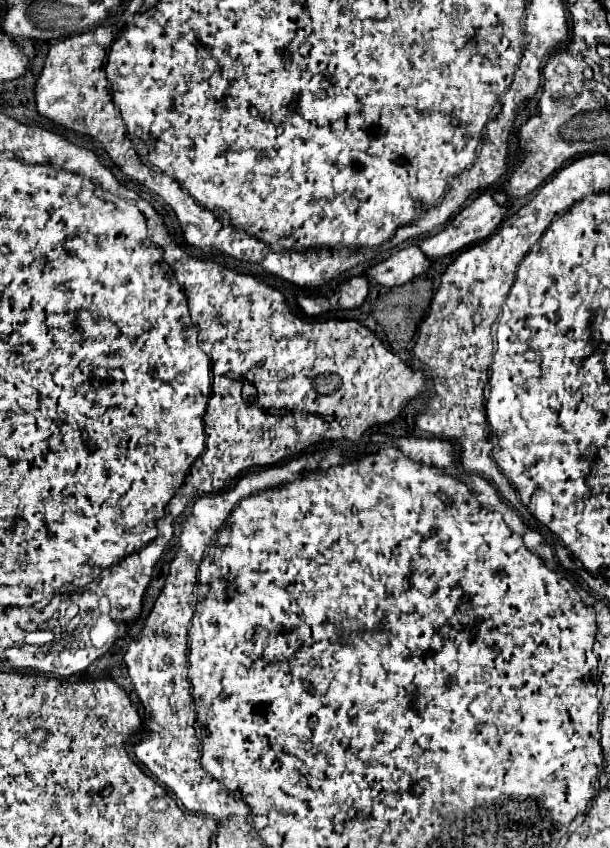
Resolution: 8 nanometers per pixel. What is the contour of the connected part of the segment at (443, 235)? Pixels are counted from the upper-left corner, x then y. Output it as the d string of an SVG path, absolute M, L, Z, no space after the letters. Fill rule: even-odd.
M485 190L485 192L483 192L479 198L475 198L469 206L465 206L441 232L437 232L437 234L433 234L433 236L427 236L427 238L419 244L419 248L421 248L421 252L423 252L427 258L431 258L431 260L435 260L435 258L439 258L439 256L453 254L453 252L461 250L461 248L465 248L465 246L469 246L469 244L473 244L473 242L485 240L485 236L491 236L491 234L495 232L495 228L499 226L499 222L503 220L505 212L507 212L507 204L505 204L505 206L499 206L499 204L493 200L491 192Z

